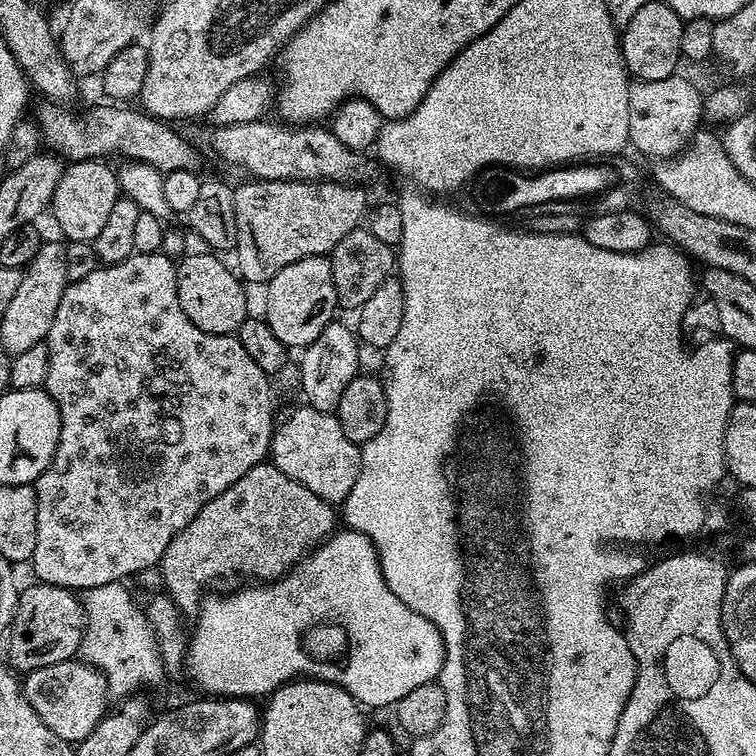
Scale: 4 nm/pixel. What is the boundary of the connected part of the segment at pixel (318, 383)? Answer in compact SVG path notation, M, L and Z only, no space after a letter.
M333 322L310 342L308 347L299 353L300 356L300 388L304 391L307 407L323 412L335 413L338 402L342 402L342 394L346 386L354 382L356 376L361 375L360 368L361 345L351 327L339 322Z

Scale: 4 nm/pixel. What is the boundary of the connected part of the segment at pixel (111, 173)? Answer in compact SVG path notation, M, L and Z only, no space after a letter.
M73 160L65 167L62 178L58 180L58 190L50 205L50 216L60 227L59 235L65 241L86 240L94 242L108 221L114 202L121 199L120 183L116 168L104 160Z

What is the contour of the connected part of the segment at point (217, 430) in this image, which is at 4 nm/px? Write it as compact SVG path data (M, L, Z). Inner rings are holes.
M161 251L150 254L135 253L117 264L101 266L98 270L94 270L94 274L82 278L82 282L69 283L68 289L62 294L62 302L58 302L58 314L54 314L54 326L50 326L50 334L46 343L50 350L50 370L46 374L43 389L50 394L50 398L54 398L54 402L58 406L60 437L50 466L36 479L34 485L38 498L38 542L34 542L34 554L30 567L36 571L35 579L39 583L53 584L73 590L85 590L116 581L124 582L128 580L127 576L139 577L140 573L145 572L147 568L156 568L159 565L161 558L166 554L166 546L170 546L172 539L186 527L190 518L194 518L194 514L198 514L198 510L202 510L202 506L206 506L206 502L210 502L210 498L218 498L218 494L222 494L222 490L226 490L226 486L234 486L234 482L238 482L238 478L242 478L242 474L246 474L246 470L263 464L269 459L274 425L278 420L276 404L272 401L272 384L268 381L271 380L269 373L264 372L262 366L258 366L258 362L254 362L254 358L250 358L250 354L246 354L242 342L235 335L223 336L222 334L210 334L206 330L198 330L198 326L194 326L194 322L190 322L190 318L186 318L186 310L182 310L182 306L178 302L176 264L173 257L165 256Z

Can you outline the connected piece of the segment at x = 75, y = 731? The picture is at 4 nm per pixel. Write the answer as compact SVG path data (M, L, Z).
M80 658L54 662L54 666L42 666L38 670L27 673L23 677L22 687L26 702L34 706L34 714L38 714L38 718L42 718L42 722L46 722L46 726L50 726L54 734L58 734L58 738L68 741L73 746L84 740L86 734L94 730L94 726L98 726L98 722L110 708L110 703L108 704L110 693L106 677L94 665L86 664Z

